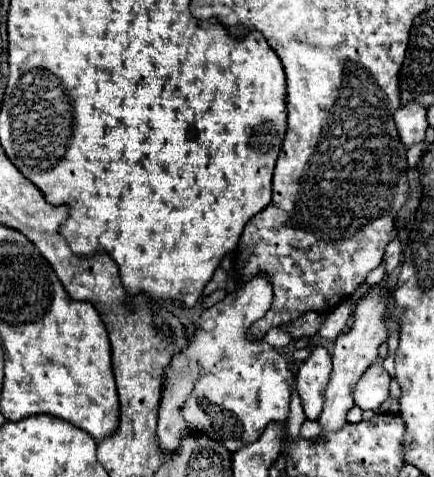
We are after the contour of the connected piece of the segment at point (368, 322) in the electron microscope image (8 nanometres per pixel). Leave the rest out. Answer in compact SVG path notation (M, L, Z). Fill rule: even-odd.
M373 286L367 296L363 296L355 310L353 310L353 326L349 328L347 334L341 334L337 340L335 340L335 346L333 346L333 372L331 372L331 380L329 380L329 386L327 386L327 392L325 392L325 406L323 406L323 412L321 412L321 418L319 418L319 424L323 428L323 434L327 432L335 432L335 430L341 430L347 420L345 420L345 414L349 408L353 408L353 398L351 398L351 392L355 388L355 382L363 376L365 368L369 364L373 364L379 356L379 346L387 340L387 306L389 306L389 294L383 292L381 286Z

